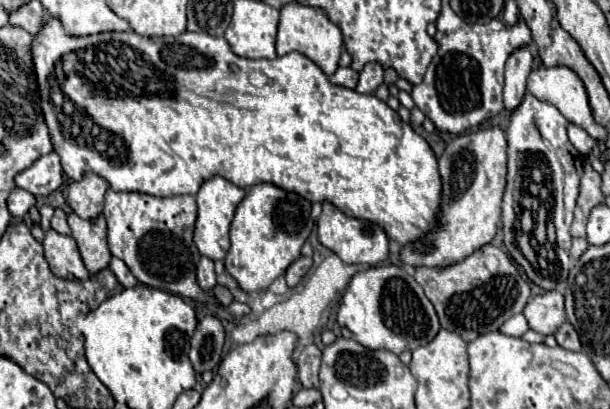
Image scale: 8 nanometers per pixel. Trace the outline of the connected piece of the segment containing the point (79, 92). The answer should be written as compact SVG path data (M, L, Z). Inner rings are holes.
M46 17L44 27L40 29L40 35L32 37L32 63L38 79L38 91L40 91L40 107L44 113L44 121L48 125L48 131L52 135L54 151L60 155L62 171L74 179L80 181L86 173L96 173L104 177L114 191L136 191L136 193L146 193L154 197L172 197L172 195L196 195L200 185L214 175L220 175L238 187L254 187L256 183L272 183L284 191L296 191L296 195L308 199L310 203L332 203L338 207L342 213L348 217L356 219L366 219L372 223L378 223L386 235L400 245L406 245L418 237L422 237L428 229L432 229L436 223L436 213L438 213L438 203L440 203L440 191L442 191L442 181L438 173L438 163L436 157L430 149L430 145L414 133L414 129L404 123L394 109L390 109L384 101L380 101L376 95L360 95L354 89L346 87L334 87L328 77L318 69L316 63L312 63L306 55L302 53L288 53L276 59L244 59L238 57L236 53L230 51L230 45L224 37L212 37L208 33L192 33L184 31L178 37L142 37L134 31L110 31L110 33L98 33L98 35L84 35L84 37L74 37L66 35L64 27L60 27L60 19L56 17ZM260 71L264 73L270 83L256 87L250 83L250 73Z

